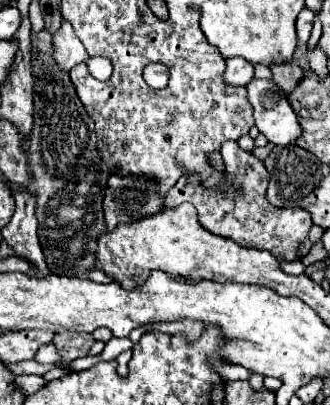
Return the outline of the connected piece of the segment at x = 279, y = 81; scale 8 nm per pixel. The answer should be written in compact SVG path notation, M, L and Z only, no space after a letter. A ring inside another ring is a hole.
M275 64L271 66L271 72L273 72L273 82L283 90L283 92L291 92L299 80L303 78L303 70L295 64Z

